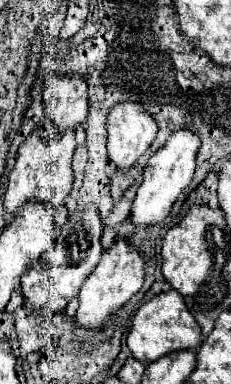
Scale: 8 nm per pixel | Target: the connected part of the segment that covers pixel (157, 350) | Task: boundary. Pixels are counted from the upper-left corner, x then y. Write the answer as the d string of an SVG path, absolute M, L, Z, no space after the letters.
M166 290L166 292L160 292L158 296L154 296L152 300L144 302L136 310L126 342L136 360L150 364L164 354L200 346L202 334L200 334L200 326L196 324L194 316L188 312L184 298L176 290Z

